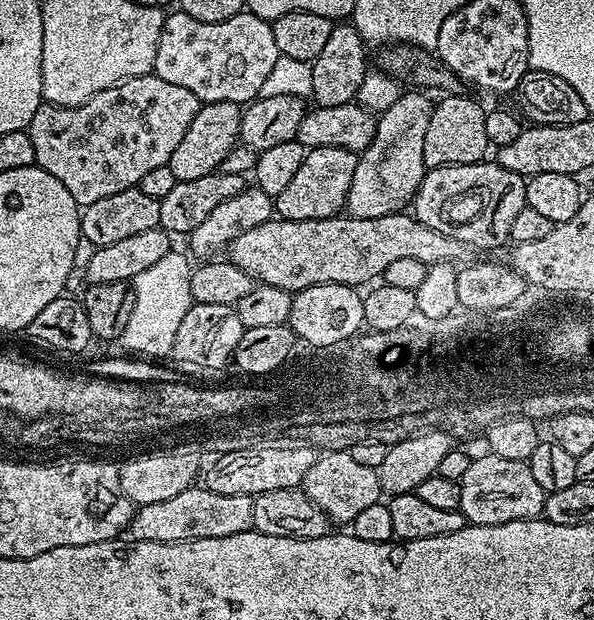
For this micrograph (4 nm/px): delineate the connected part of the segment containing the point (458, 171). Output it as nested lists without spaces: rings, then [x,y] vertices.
[[[497,161],[432,167],[424,174],[421,185],[415,193],[413,214],[421,221],[421,225],[429,225],[429,229],[437,229],[437,233],[457,237],[457,241],[470,244],[474,250],[495,249],[510,240],[514,218],[526,206],[525,183],[524,176],[505,169]]]

